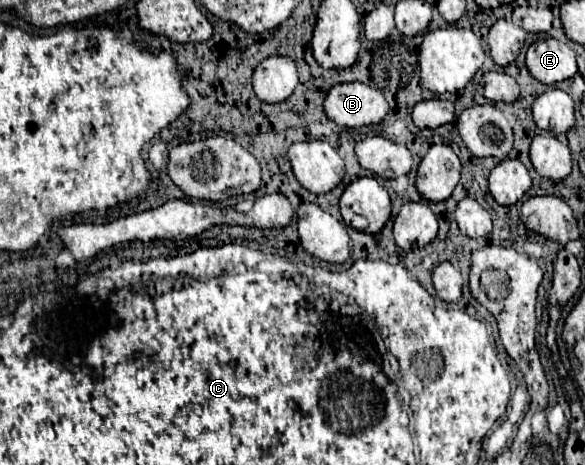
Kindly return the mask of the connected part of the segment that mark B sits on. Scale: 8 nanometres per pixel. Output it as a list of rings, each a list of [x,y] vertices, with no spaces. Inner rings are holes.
[[[338,83],[324,97],[324,113],[336,125],[364,127],[380,123],[388,113],[388,103],[378,89],[364,83]]]

